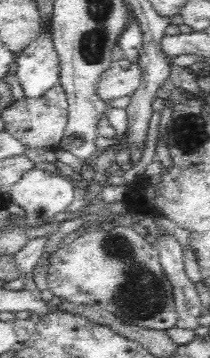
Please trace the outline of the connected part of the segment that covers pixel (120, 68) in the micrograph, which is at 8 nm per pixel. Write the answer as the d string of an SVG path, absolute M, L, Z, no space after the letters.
M127 59L112 62L100 77L98 94L107 102L121 96L131 96L138 88L143 74L139 64L133 64Z

